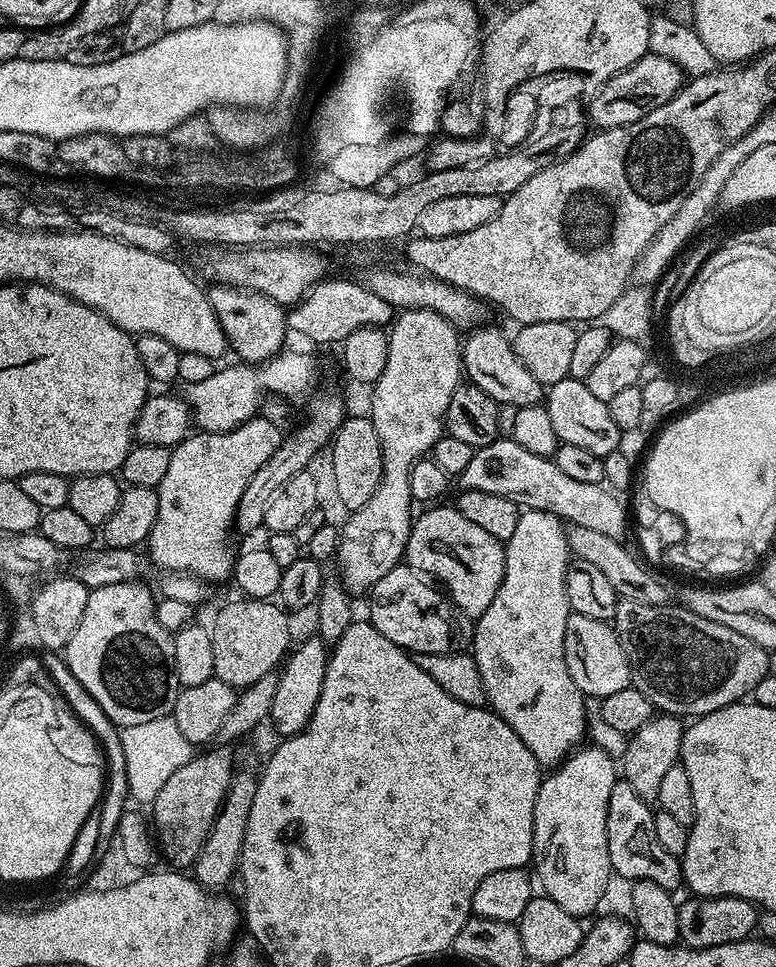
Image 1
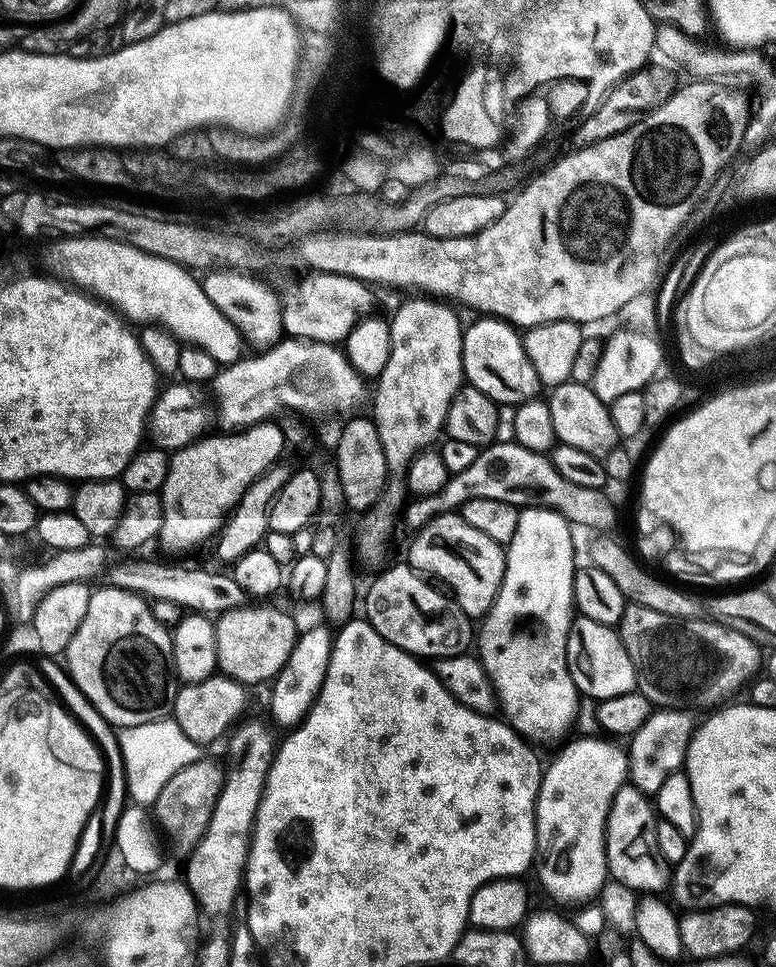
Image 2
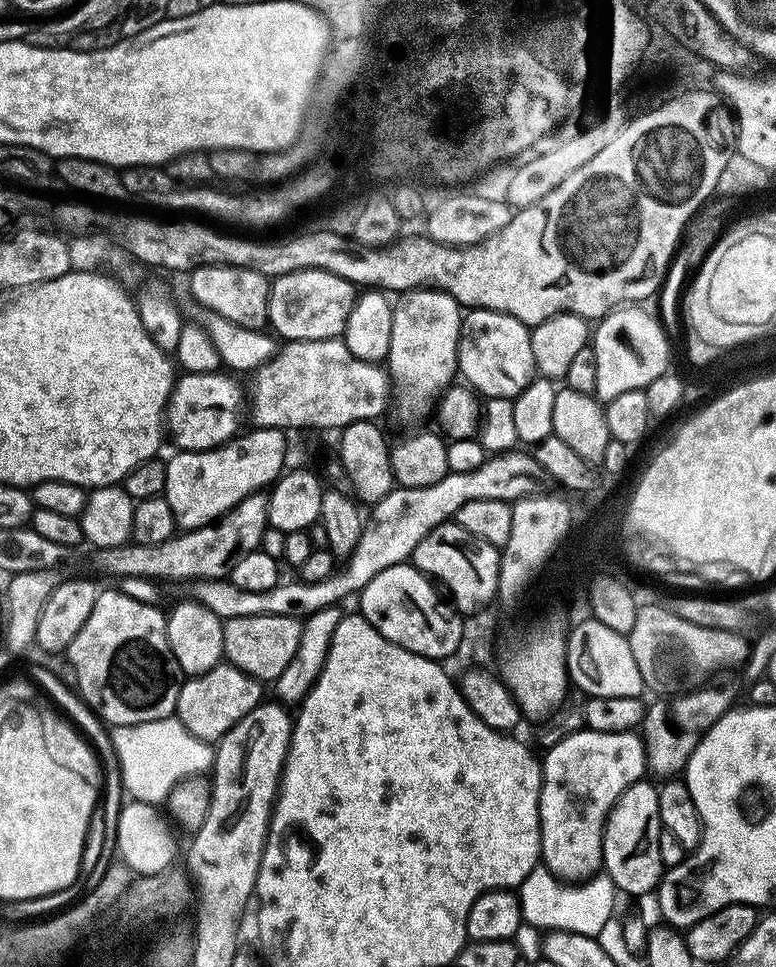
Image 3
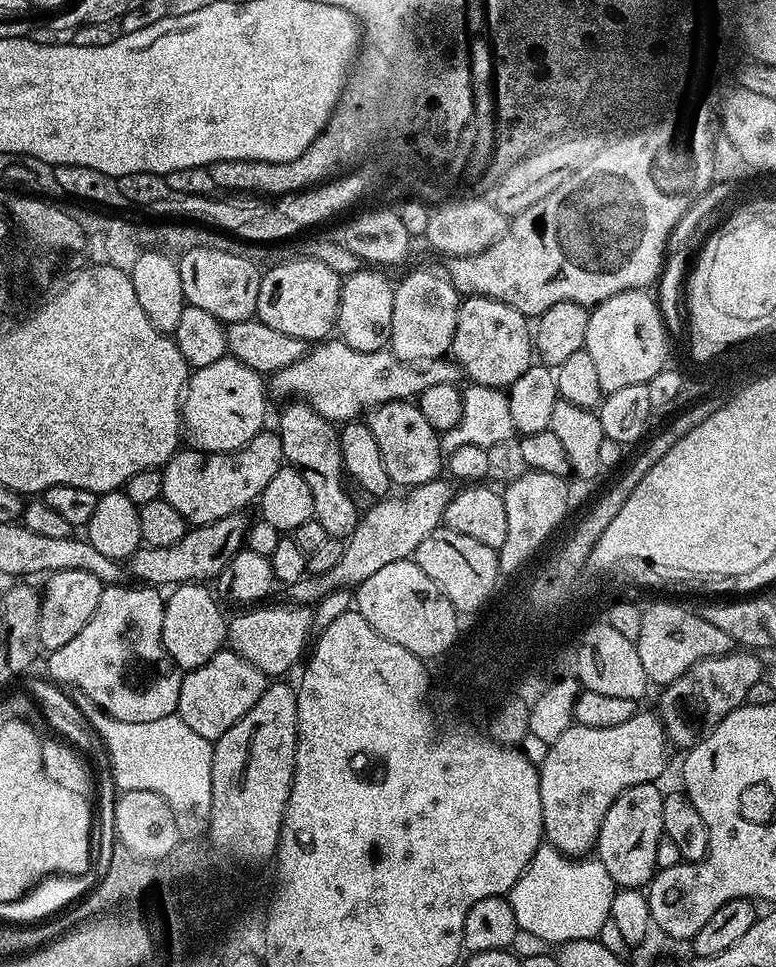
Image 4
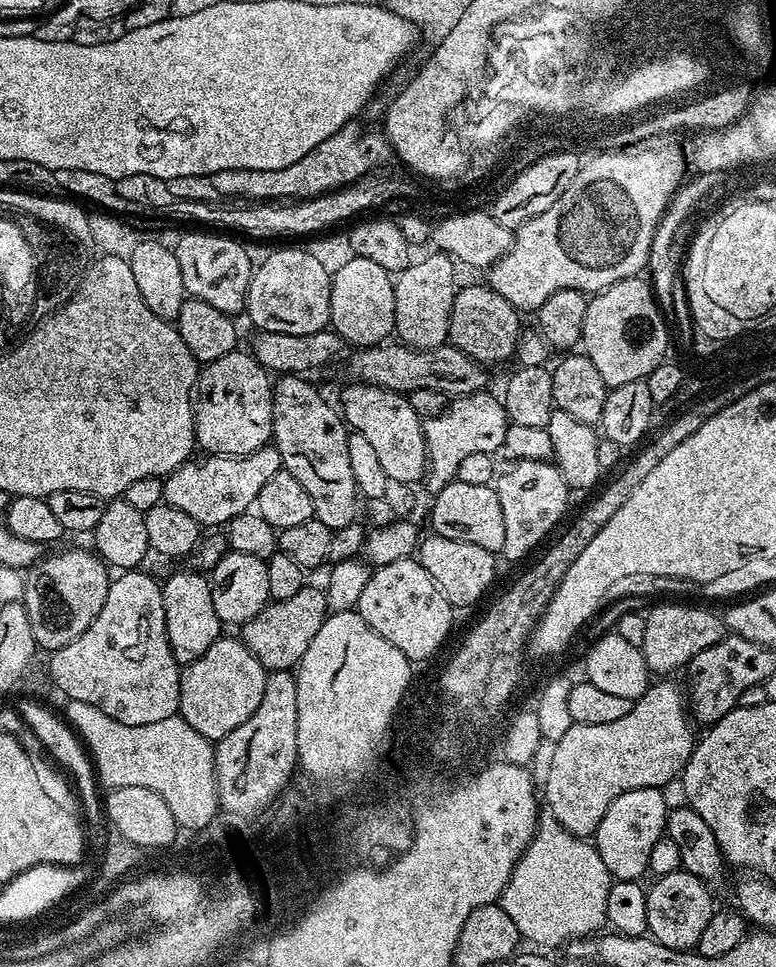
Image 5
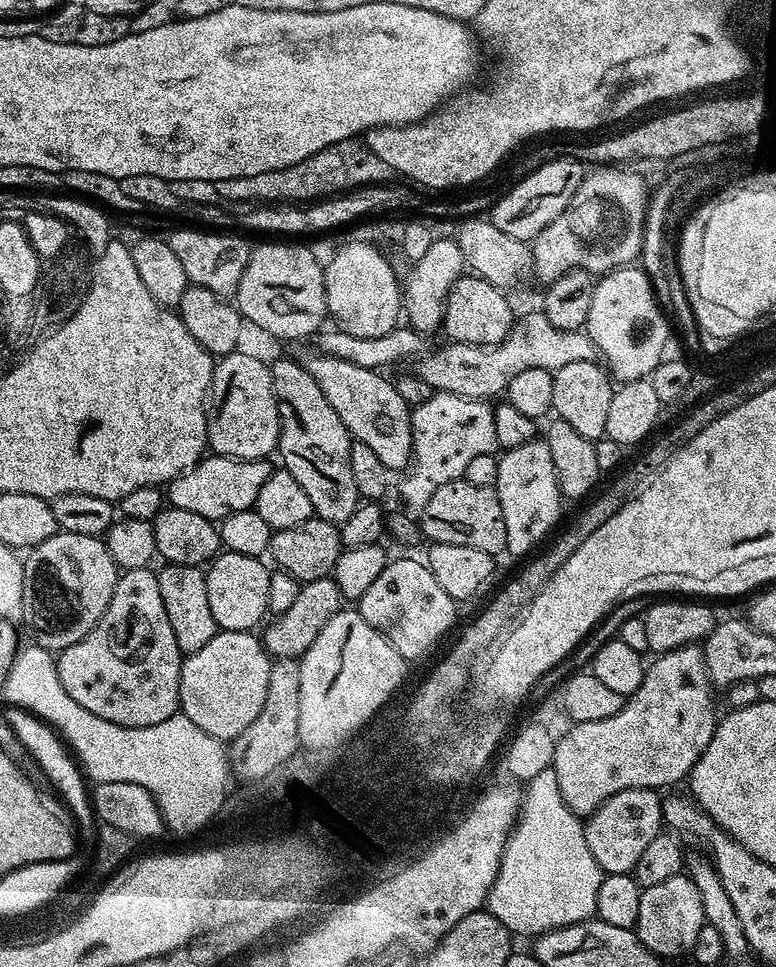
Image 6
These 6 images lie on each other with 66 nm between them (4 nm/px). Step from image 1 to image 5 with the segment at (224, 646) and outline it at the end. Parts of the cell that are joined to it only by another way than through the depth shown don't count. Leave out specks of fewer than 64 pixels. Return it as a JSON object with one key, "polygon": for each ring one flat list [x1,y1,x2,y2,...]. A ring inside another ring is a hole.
{"polygon":[[305,586,294,594,294,598,269,602,261,612,244,621,238,636,264,669,287,672,299,665,302,654,306,654,310,642,314,642,314,634,318,634,322,622,329,615,325,589]]}

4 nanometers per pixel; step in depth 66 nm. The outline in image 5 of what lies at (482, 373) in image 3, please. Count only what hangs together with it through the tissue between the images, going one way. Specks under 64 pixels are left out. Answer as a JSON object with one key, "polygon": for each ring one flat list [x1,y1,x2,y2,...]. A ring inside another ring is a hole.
{"polygon":[[487,283,472,284,469,288,461,287,454,298,454,306,450,314,450,330,448,340,458,350,462,350,479,364,491,366,503,360,512,360,516,355,516,345,520,343,522,327,521,313,513,308,502,294,498,294]]}

